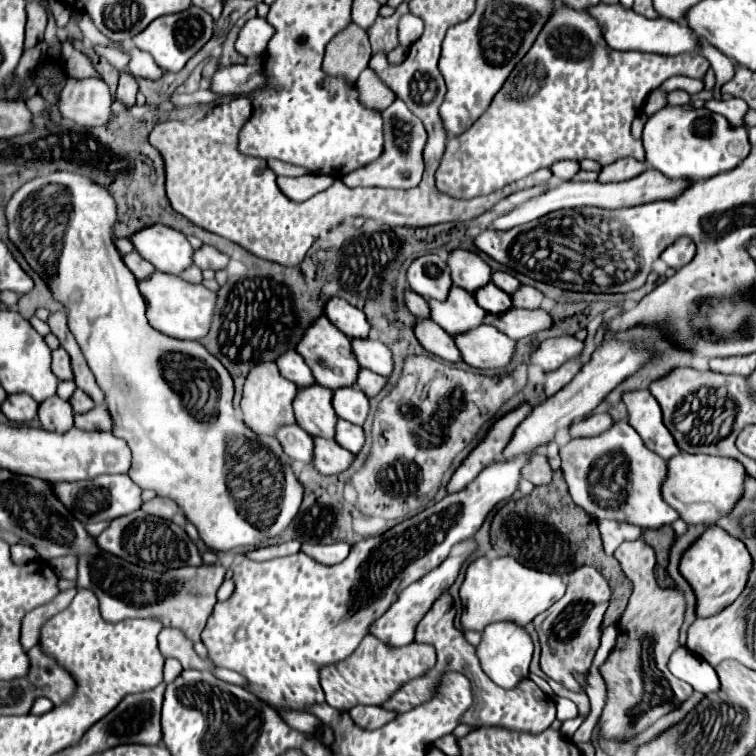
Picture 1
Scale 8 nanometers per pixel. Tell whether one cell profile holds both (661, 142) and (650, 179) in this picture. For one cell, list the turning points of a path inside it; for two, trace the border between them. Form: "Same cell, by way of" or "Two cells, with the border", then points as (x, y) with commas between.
Two cells, with the border (648, 167), (657, 169), (658, 171), (660, 171), (661, 174), (664, 174), (666, 177), (668, 177), (668, 179), (685, 180), (685, 182), (691, 182)

